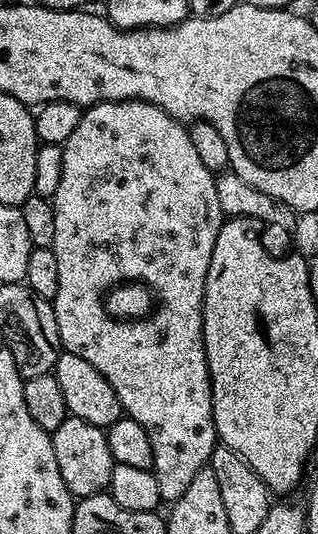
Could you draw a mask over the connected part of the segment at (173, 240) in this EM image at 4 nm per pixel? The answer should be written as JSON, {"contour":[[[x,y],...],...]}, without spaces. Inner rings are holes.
{"contour":[[[125,99],[124,101],[116,101],[115,103],[97,103],[95,107],[88,107],[83,110],[80,117],[80,125],[76,125],[76,130],[72,133],[72,137],[68,137],[66,143],[61,144],[62,149],[62,172],[60,173],[60,185],[56,189],[52,200],[54,205],[54,216],[56,217],[56,237],[54,238],[54,252],[56,253],[56,269],[60,273],[60,285],[56,289],[56,297],[52,300],[54,304],[54,312],[56,313],[56,329],[60,333],[60,341],[62,342],[62,351],[68,353],[76,353],[76,357],[84,357],[84,361],[88,361],[88,365],[92,365],[96,369],[96,373],[100,373],[100,377],[104,377],[104,381],[108,381],[108,385],[112,385],[116,397],[120,397],[120,405],[123,412],[129,418],[134,419],[144,429],[144,433],[148,433],[148,441],[152,441],[152,457],[154,458],[153,472],[156,481],[160,485],[160,497],[167,504],[174,504],[184,493],[184,489],[188,489],[188,485],[192,485],[192,477],[196,477],[196,473],[201,471],[203,467],[209,464],[212,453],[216,444],[219,442],[218,430],[214,428],[214,406],[212,405],[212,385],[210,384],[210,370],[208,369],[208,361],[206,360],[206,350],[204,349],[204,329],[202,328],[202,306],[204,305],[204,289],[206,288],[206,278],[208,277],[208,265],[212,265],[212,249],[216,249],[216,237],[220,233],[224,216],[220,209],[220,197],[216,197],[216,175],[215,172],[209,171],[202,162],[200,156],[196,153],[196,145],[192,145],[192,137],[188,130],[187,124],[174,119],[168,113],[164,113],[164,109],[160,109],[151,103],[144,103],[139,99]],[[117,283],[146,283],[146,287],[152,294],[158,298],[158,308],[151,315],[145,315],[142,311],[106,311],[106,303],[102,298],[105,297],[106,291],[113,289]]]}

